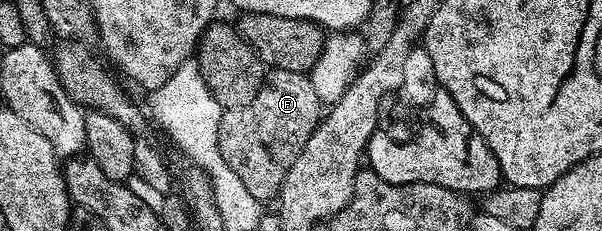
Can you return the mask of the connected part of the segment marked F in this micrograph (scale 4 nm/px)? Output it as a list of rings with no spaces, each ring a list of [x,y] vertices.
[[[269,69],[265,74],[265,82],[259,87],[255,99],[244,107],[224,110],[219,123],[219,151],[223,159],[227,159],[227,167],[243,179],[243,184],[255,199],[262,203],[269,203],[276,198],[281,190],[283,179],[287,171],[291,171],[291,163],[303,151],[307,139],[315,131],[315,127],[321,122],[323,106],[319,95],[315,95],[315,87],[311,87],[308,76],[286,69]]]

